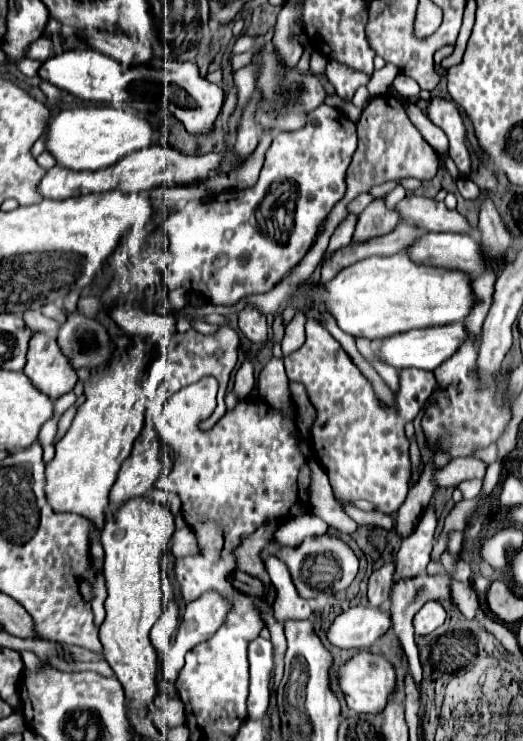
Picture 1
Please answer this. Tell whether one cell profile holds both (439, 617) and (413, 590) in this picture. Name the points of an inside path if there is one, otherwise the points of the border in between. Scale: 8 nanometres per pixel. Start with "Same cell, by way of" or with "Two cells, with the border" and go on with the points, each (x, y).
Two cells, with the border (416, 638), (414, 635), (414, 626), (412, 625), (412, 621), (415, 617), (415, 614), (427, 602), (438, 600), (441, 601)

